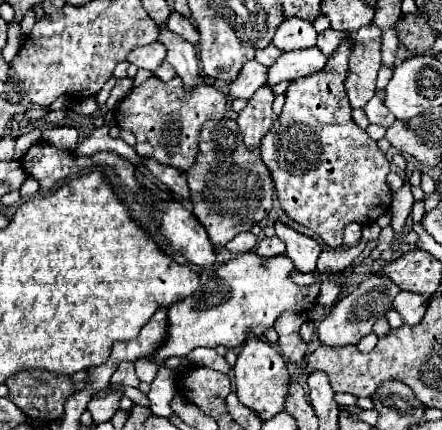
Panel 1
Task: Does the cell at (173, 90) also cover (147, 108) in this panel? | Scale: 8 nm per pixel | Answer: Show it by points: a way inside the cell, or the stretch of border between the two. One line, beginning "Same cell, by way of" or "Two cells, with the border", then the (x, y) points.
Same cell, by way of (161, 93)

